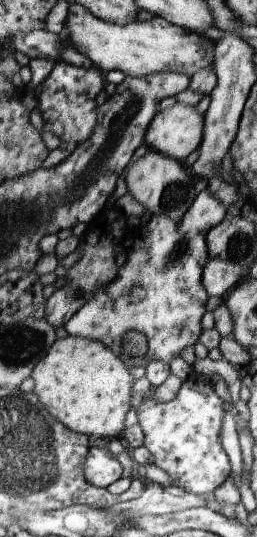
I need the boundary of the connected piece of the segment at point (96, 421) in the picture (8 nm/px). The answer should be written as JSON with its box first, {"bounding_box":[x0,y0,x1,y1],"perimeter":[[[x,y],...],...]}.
{"bounding_box":[32,335,135,438],"perimeter":[[[68,335],[66,338],[57,338],[48,350],[48,354],[32,370],[33,393],[39,396],[39,400],[44,404],[46,410],[70,430],[84,433],[89,437],[114,438],[114,436],[122,436],[126,428],[124,419],[131,407],[132,385],[135,378],[130,374],[129,369],[125,365],[124,359],[116,356],[102,342]]]}

